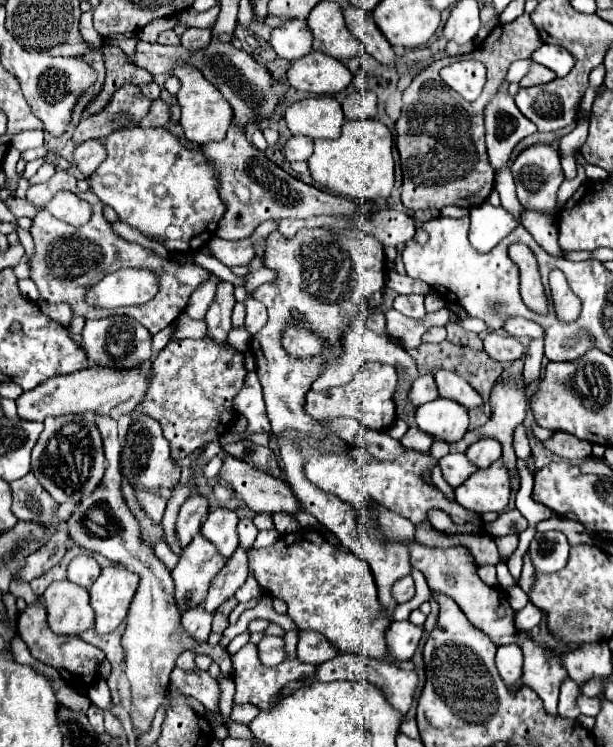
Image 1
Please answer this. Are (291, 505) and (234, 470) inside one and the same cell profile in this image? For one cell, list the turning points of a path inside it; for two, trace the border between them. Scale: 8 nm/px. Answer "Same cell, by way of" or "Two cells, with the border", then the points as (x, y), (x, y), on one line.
Same cell, by way of (263, 498), (238, 487)

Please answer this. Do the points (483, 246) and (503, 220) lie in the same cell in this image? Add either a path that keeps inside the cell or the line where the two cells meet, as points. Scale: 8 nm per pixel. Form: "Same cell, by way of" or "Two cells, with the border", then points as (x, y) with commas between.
Same cell, by way of (487, 229)

